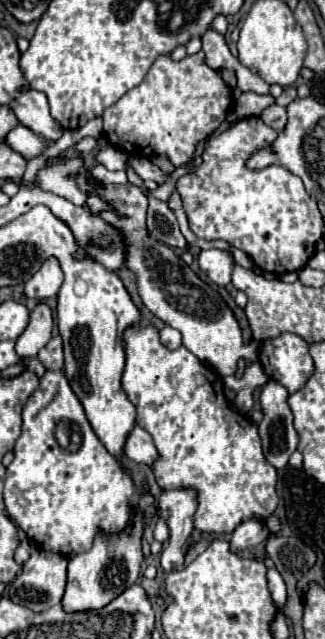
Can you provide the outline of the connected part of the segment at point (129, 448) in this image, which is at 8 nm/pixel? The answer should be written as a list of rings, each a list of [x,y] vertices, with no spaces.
[[[133,426],[133,430],[129,432],[123,446],[123,456],[137,464],[153,464],[153,460],[157,458],[153,440],[141,426]]]

